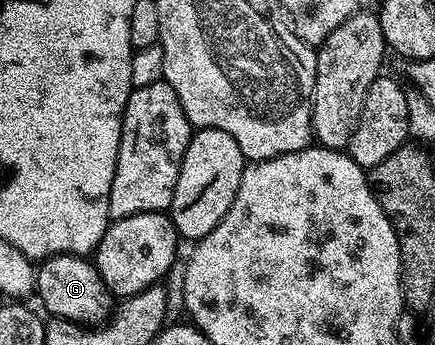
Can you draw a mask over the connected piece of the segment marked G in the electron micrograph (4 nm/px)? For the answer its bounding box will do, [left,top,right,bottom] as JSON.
[37,253,113,327]

